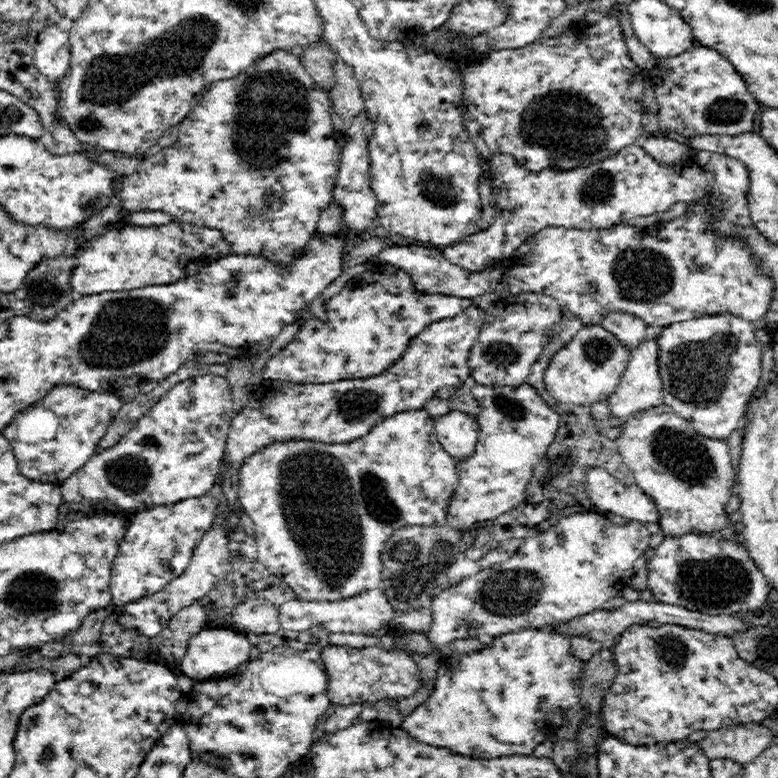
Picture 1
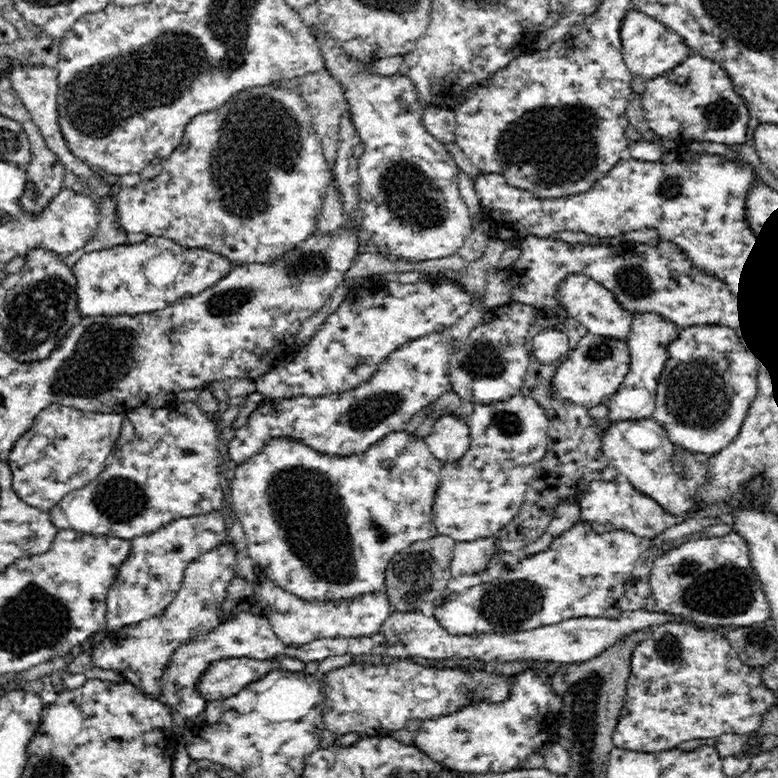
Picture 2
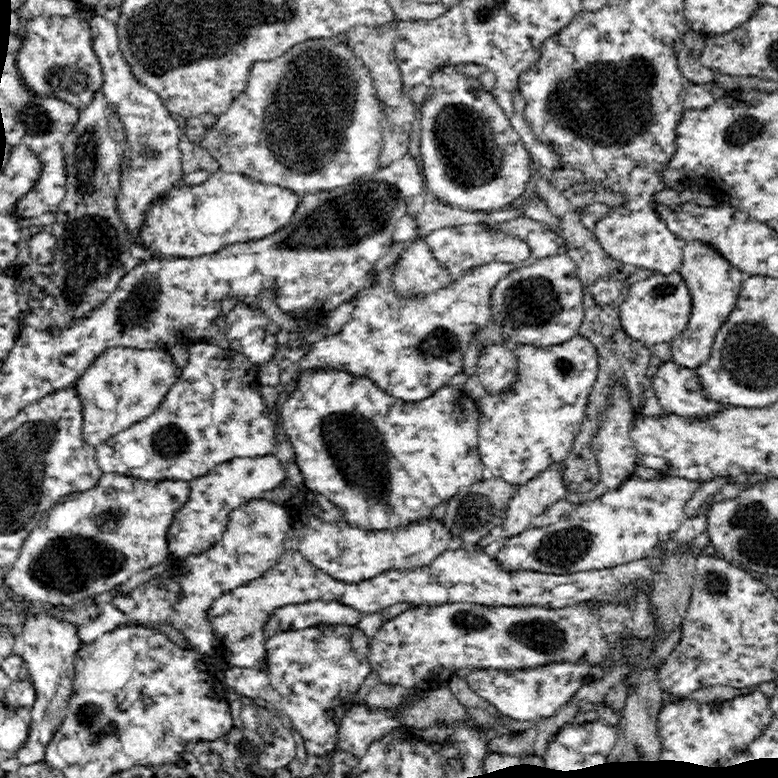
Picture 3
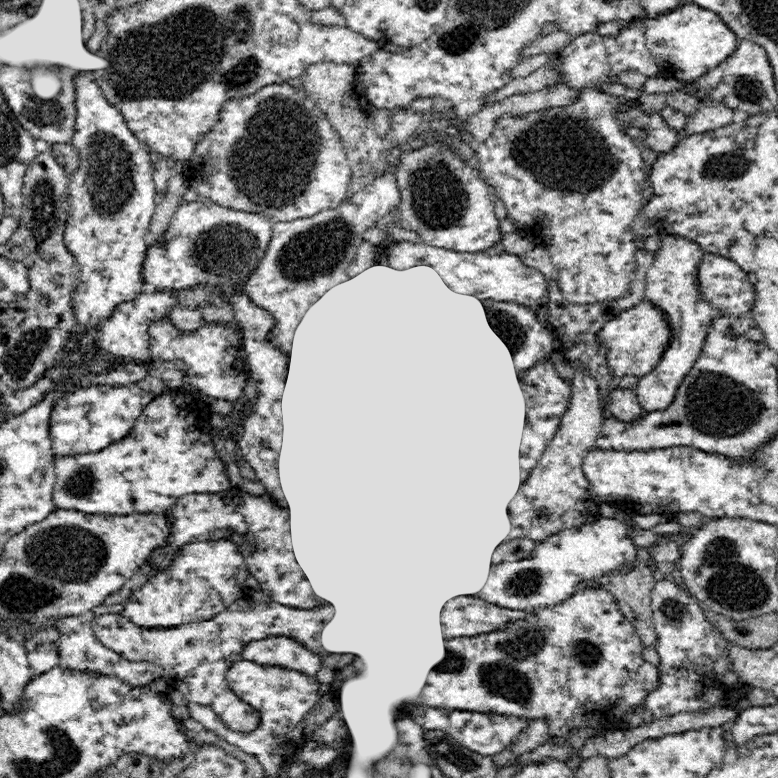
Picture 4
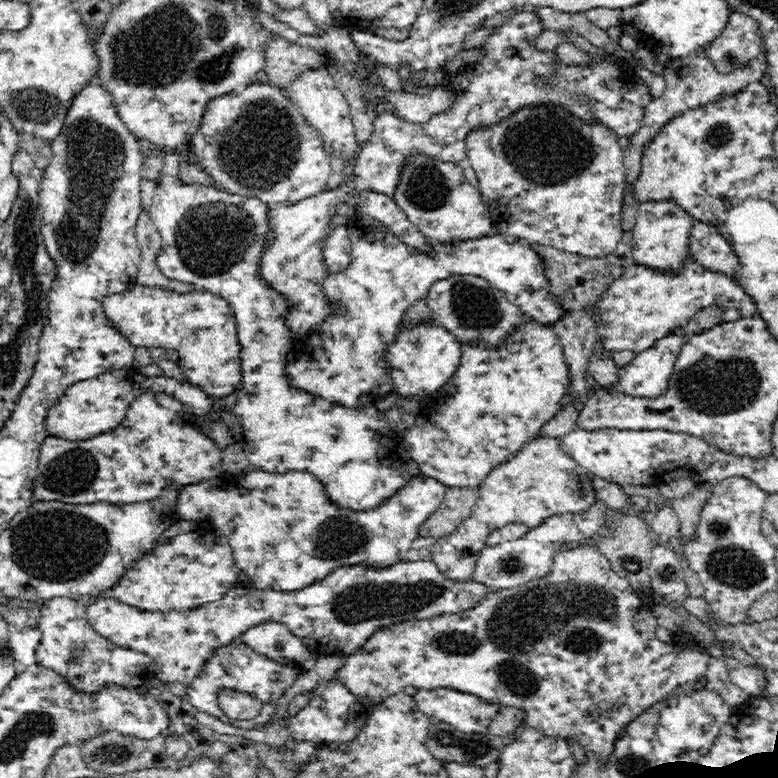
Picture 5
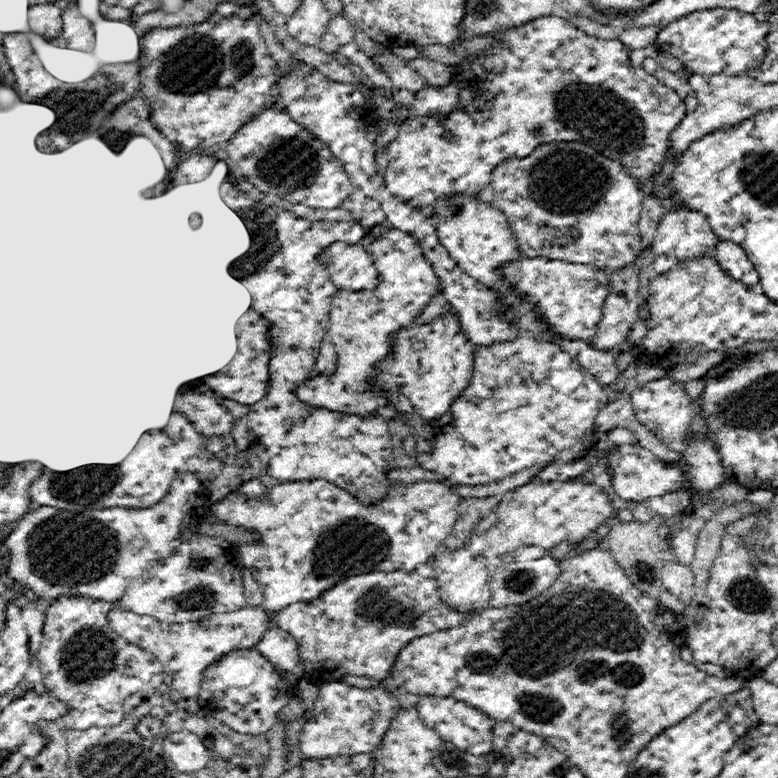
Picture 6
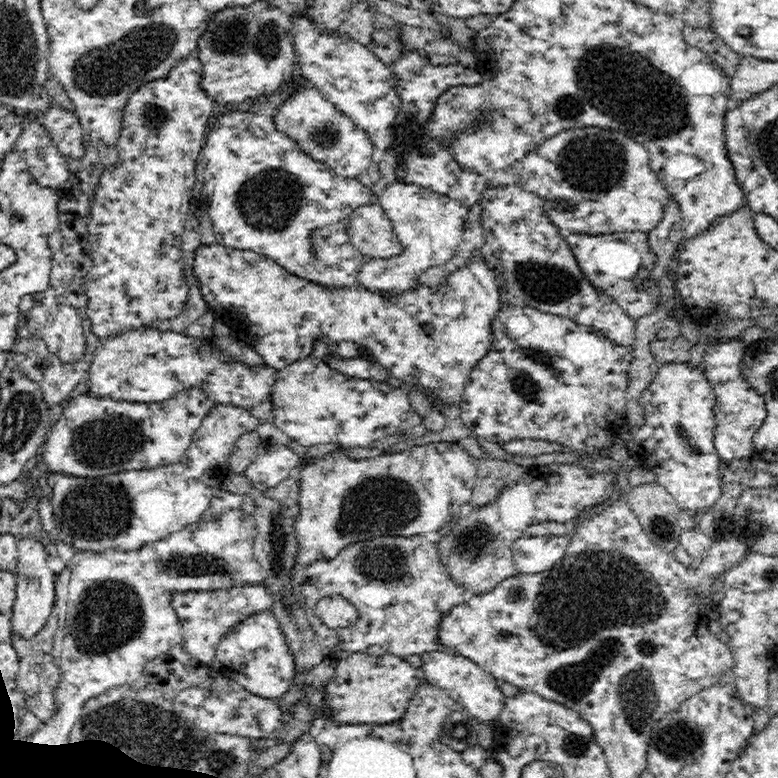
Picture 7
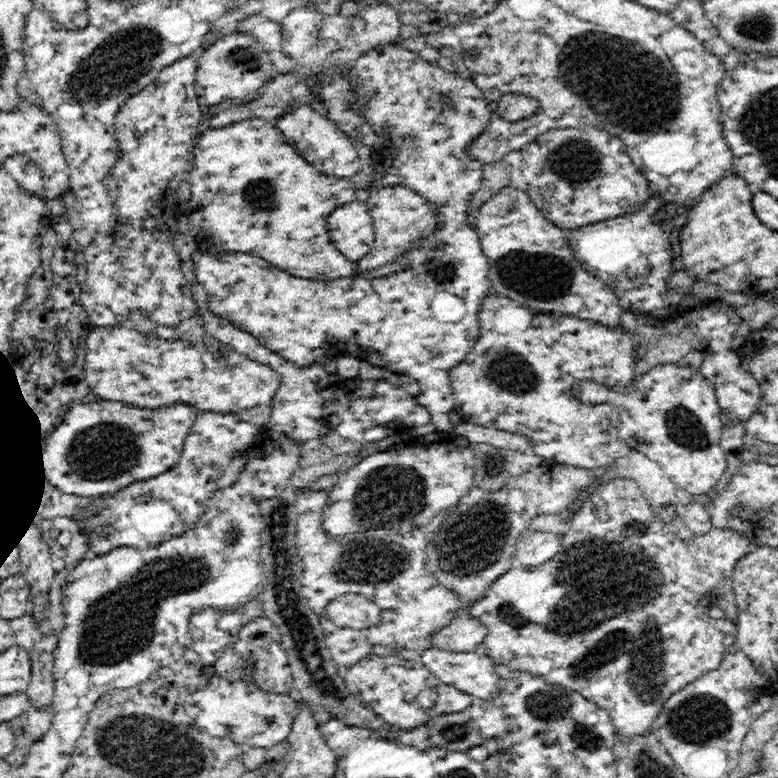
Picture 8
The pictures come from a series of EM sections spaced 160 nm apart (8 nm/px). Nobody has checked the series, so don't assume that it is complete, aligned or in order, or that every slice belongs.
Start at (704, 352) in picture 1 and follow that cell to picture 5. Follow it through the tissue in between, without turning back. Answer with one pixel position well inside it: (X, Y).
(731, 383)

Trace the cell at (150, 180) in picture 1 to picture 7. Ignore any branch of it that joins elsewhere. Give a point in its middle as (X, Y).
(322, 132)

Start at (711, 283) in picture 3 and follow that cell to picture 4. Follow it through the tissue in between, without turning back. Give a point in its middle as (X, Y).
(673, 283)

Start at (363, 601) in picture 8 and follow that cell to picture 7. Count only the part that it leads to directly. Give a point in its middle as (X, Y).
(336, 612)

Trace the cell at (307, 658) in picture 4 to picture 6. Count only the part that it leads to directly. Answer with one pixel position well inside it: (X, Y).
(315, 534)

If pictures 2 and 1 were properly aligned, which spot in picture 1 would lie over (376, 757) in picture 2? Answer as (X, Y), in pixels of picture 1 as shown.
(376, 739)

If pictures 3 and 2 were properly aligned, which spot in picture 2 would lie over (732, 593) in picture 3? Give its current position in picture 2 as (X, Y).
(685, 643)

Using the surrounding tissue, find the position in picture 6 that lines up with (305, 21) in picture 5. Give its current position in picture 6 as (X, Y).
(329, 35)

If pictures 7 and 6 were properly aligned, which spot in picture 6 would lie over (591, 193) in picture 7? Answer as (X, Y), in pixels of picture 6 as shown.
(566, 220)

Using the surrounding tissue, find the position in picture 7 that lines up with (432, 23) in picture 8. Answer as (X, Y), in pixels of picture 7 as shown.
(454, 25)

